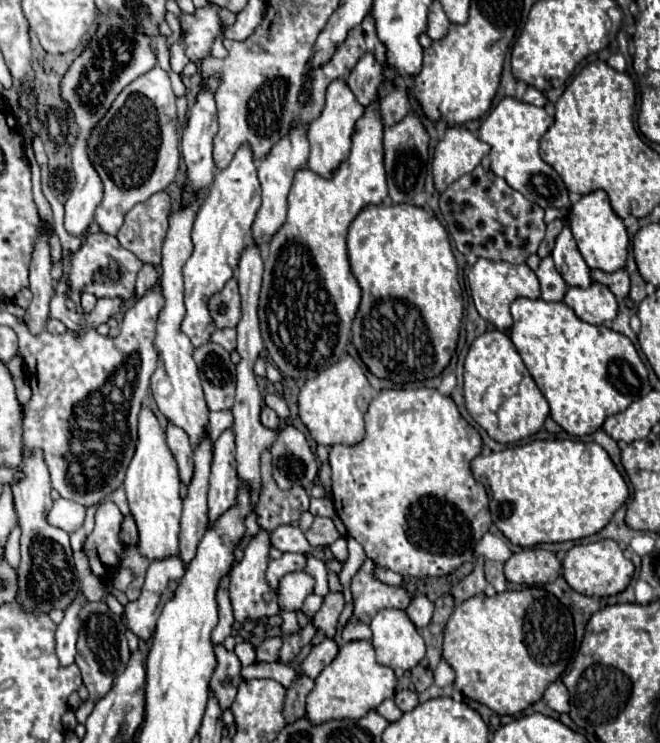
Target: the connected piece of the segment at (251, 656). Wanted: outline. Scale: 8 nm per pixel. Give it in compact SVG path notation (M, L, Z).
M243 641L234 648L234 653L239 658L242 666L246 667L255 663L256 653L252 644Z

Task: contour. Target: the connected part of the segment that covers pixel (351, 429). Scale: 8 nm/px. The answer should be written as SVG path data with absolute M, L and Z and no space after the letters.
M344 357L304 383L298 395L298 413L318 445L358 445L364 439L364 413L374 395L360 365L352 357Z

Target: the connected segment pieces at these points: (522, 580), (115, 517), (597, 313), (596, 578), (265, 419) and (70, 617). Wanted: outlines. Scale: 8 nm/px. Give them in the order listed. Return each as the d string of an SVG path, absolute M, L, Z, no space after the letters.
M522 549L504 563L504 575L516 585L544 585L556 581L560 563L554 553L544 549Z
M100 503L96 509L96 525L84 543L84 553L90 559L94 575L108 581L118 567L118 553L122 551L120 543L120 523L122 513L116 503Z
M592 283L588 289L570 287L564 303L590 325L610 325L618 311L614 293L600 283Z
M602 539L596 543L588 543L588 545L576 545L566 553L566 557L562 561L562 577L566 579L566 583L576 593L590 595L590 597L618 595L620 591L624 591L628 587L632 573L634 573L632 561L628 557L624 557L622 549L612 539Z
M264 407L262 413L260 413L260 417L262 417L262 425L268 427L268 429L278 429L280 427L280 419L278 419L278 415L272 409Z
M72 603L64 611L64 621L58 625L56 631L56 653L60 659L60 665L68 667L74 663L76 655L76 639L78 639L78 611L82 603Z

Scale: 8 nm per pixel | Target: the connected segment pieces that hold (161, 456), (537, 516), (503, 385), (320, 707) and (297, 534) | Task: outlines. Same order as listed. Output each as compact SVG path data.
M142 405L138 417L138 445L132 463L126 471L124 491L130 503L130 513L138 527L138 551L148 561L162 561L164 557L174 557L178 553L178 533L182 499L178 495L180 477L176 461L166 445L166 437L158 425L156 415Z
M532 441L472 461L472 475L488 491L494 525L520 547L578 541L598 533L628 499L628 485L596 443Z
M498 329L474 339L464 361L464 405L470 417L498 443L514 445L536 435L548 417L548 401L536 387L510 337Z
M350 641L340 647L336 659L316 677L316 687L306 697L306 717L312 725L332 719L360 719L384 699L392 699L394 689L394 671L376 663L374 647L368 641Z
M282 525L270 535L272 547L280 549L282 553L306 553L310 551L310 545L304 537L304 533L294 525Z

